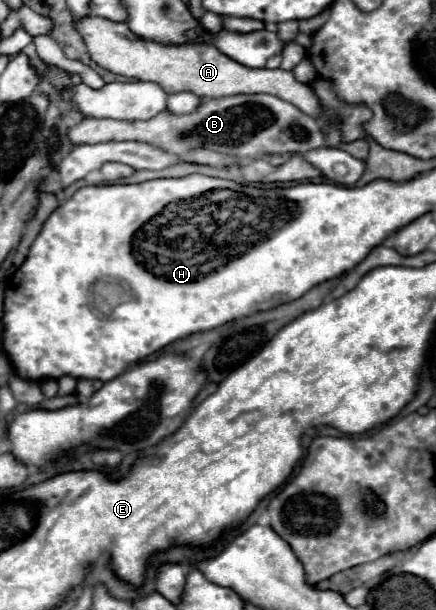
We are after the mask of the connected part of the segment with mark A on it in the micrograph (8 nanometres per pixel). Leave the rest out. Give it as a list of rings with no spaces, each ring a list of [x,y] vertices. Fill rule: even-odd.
[[[84,16],[84,18],[74,18],[74,28],[80,32],[90,58],[114,72],[122,74],[128,78],[136,80],[148,80],[148,82],[158,82],[164,92],[174,94],[174,92],[194,92],[196,96],[206,96],[206,98],[220,98],[220,96],[234,96],[234,94],[274,94],[286,102],[292,102],[306,114],[314,114],[318,118],[320,106],[318,98],[310,90],[310,86],[300,84],[294,80],[292,72],[280,70],[282,56],[272,56],[266,62],[266,68],[276,68],[276,70],[266,70],[266,68],[248,68],[238,64],[236,60],[228,58],[222,54],[216,46],[206,44],[202,50],[194,50],[190,44],[170,44],[158,42],[158,40],[148,40],[138,34],[134,34],[124,22],[112,22],[102,16]]]

